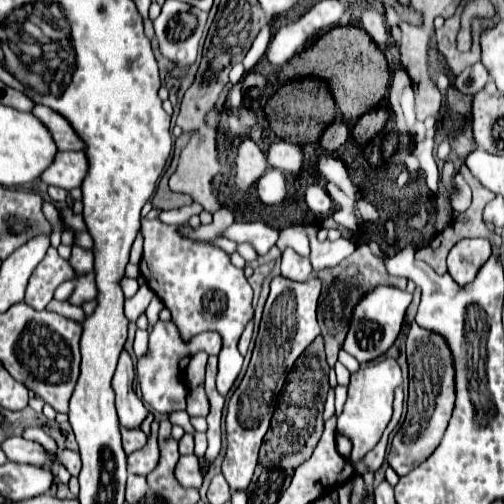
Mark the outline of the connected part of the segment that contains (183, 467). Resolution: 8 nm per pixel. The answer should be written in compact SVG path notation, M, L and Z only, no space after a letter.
M195 455L179 457L179 463L175 467L175 479L179 481L181 487L185 489L199 489L203 483L201 471L199 471L199 461Z

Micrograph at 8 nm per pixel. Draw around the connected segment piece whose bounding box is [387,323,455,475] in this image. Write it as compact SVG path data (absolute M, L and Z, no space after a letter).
M411 323L407 333L407 361L409 361L409 401L405 427L391 441L387 455L389 465L397 475L407 475L423 463L441 443L455 409L455 363L447 341L439 333L431 333L417 323Z

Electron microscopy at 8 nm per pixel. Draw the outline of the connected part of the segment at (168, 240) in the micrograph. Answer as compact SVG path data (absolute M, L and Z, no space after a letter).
M143 219L141 231L145 237L141 275L171 311L171 317L183 337L193 337L203 331L217 331L223 337L223 347L218 355L216 387L221 395L227 395L243 365L243 357L237 351L239 337L253 319L253 289L247 283L243 269L233 267L229 255L221 249L203 241L185 239L177 233L177 227L165 225L159 219Z

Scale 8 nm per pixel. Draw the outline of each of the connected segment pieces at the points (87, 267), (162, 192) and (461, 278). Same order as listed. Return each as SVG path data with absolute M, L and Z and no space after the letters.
M73 245L73 253L71 253L69 263L71 263L73 269L77 271L77 275L91 271L91 269L93 269L93 261L95 261L93 251L87 251L87 249L79 247L79 245Z
M170 162L169 166L161 176L159 181L159 187L155 191L155 197L151 199L151 203L155 203L159 209L167 211L167 209L177 209L177 207L183 207L183 205L191 205L193 199L185 193L173 193L167 185L170 176L174 173L178 162Z
M463 239L459 241L447 257L449 275L459 285L469 285L479 269L485 265L485 261L491 255L491 243L487 239Z

